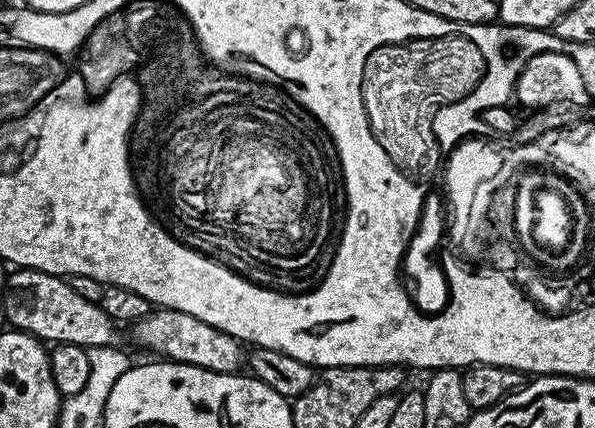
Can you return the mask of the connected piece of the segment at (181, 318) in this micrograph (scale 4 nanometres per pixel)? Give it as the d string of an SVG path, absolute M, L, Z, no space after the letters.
M157 308L131 326L130 333L140 340L142 348L149 349L157 358L180 361L183 365L197 365L215 373L240 373L246 361L245 346L238 338L230 336L229 333L223 333L221 329L216 329L210 323L202 323L202 319L194 319L194 315L186 311Z

